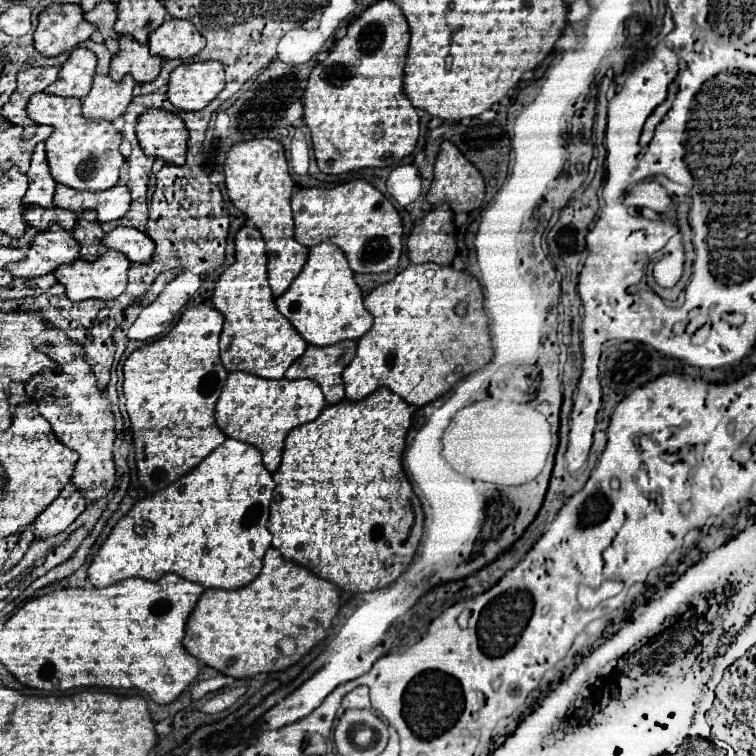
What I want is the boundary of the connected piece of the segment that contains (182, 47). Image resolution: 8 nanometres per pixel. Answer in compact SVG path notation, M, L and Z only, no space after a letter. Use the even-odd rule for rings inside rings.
M186 19L164 21L148 39L150 53L164 59L190 59L204 49L204 43L204 37Z

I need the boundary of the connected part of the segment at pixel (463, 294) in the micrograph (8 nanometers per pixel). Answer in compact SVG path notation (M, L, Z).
M410 265L392 281L372 289L364 307L372 313L374 325L358 339L356 357L342 373L346 397L358 401L378 387L390 387L406 403L422 407L450 391L454 381L492 359L488 317L482 303L478 279L452 265Z

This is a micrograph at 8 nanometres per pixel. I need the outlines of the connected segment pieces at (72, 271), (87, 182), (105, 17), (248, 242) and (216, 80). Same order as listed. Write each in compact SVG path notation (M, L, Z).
M108 249L102 257L98 257L98 261L90 263L84 259L74 261L72 265L62 265L54 271L56 279L66 287L66 297L70 301L86 301L86 299L102 299L102 301L110 301L116 299L118 295L122 295L122 291L126 289L128 283L128 269L130 269L130 261L118 253Z
M38 93L28 101L28 115L36 123L54 127L54 133L46 141L46 157L52 177L68 187L80 191L104 191L118 183L118 171L124 163L118 151L122 135L108 121L92 121L82 115L82 103L78 99L64 99L50 93Z
M110 1L98 3L92 11L88 11L86 21L98 27L98 31L104 37L104 45L110 49L110 53L118 53L118 33L114 31L114 21L116 21L116 5Z
M244 225L236 233L236 261L218 279L212 303L224 313L226 323L220 335L220 357L228 371L250 371L264 379L282 379L286 369L302 357L308 343L278 311L276 299L268 285L268 257L262 233Z
M218 61L182 63L168 83L168 99L176 109L200 111L224 89L224 67Z

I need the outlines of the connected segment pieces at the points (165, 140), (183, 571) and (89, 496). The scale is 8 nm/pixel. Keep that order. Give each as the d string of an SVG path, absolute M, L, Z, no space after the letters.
M148 109L148 113L142 113L138 119L136 135L148 157L172 165L182 165L186 161L188 131L178 115L164 109Z
M226 439L190 473L132 505L128 515L116 523L110 537L94 557L88 569L88 579L94 587L108 587L128 577L158 581L164 573L176 573L188 581L204 585L206 589L244 587L262 571L264 553L272 541L266 527L272 491L274 481L262 465L260 449L238 439Z
M48 329L46 333L42 333L42 341L38 341L38 345L44 345L42 349L46 349L46 353L50 353L54 361L58 361L58 369L42 371L38 373L38 377L30 379L30 393L38 403L42 417L52 425L56 439L78 453L72 483L86 503L94 503L106 497L116 481L112 461L112 445L116 435L110 403L106 399L106 393L96 387L96 377L90 365L84 361L82 349L78 349L78 345L70 341L66 333L62 333L62 329Z

